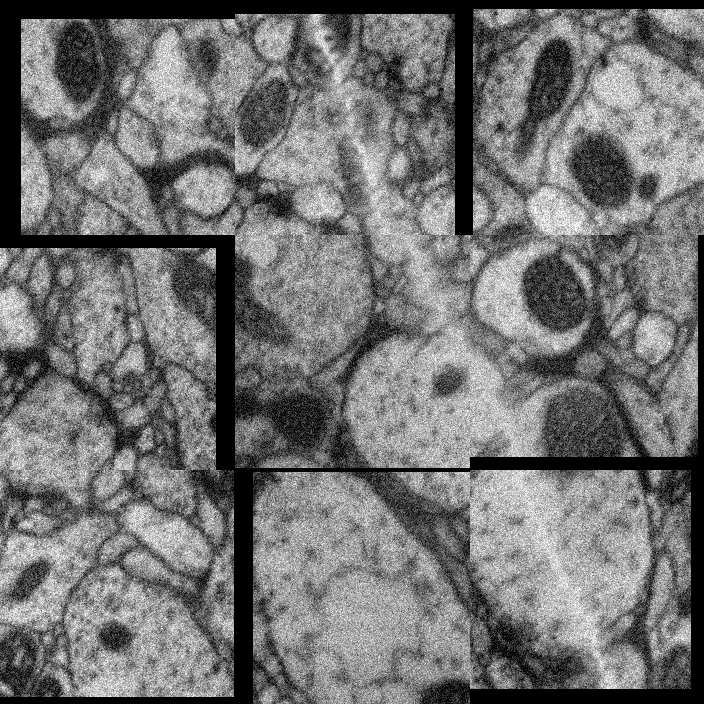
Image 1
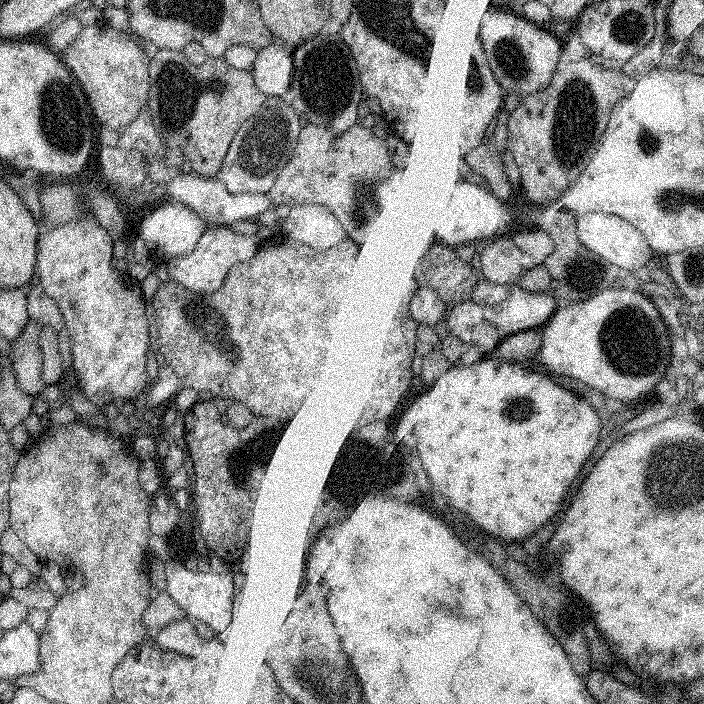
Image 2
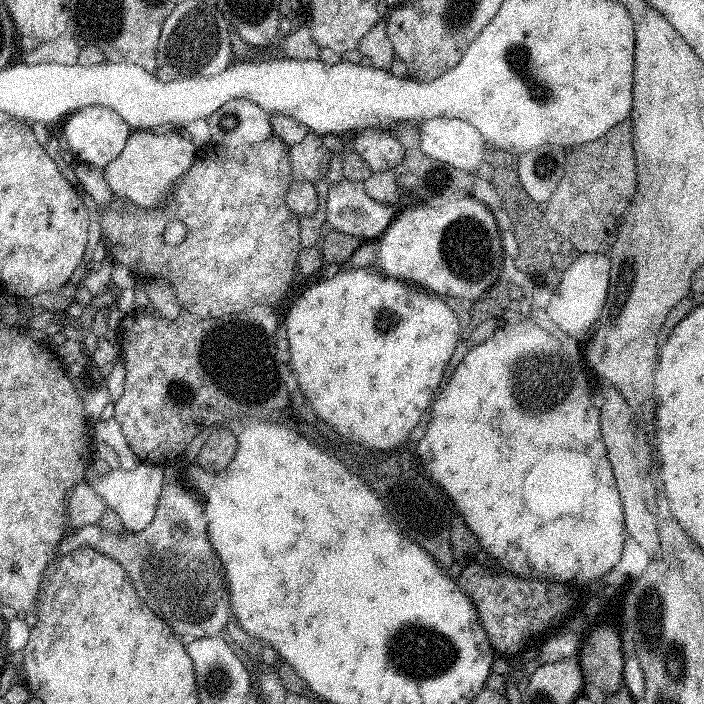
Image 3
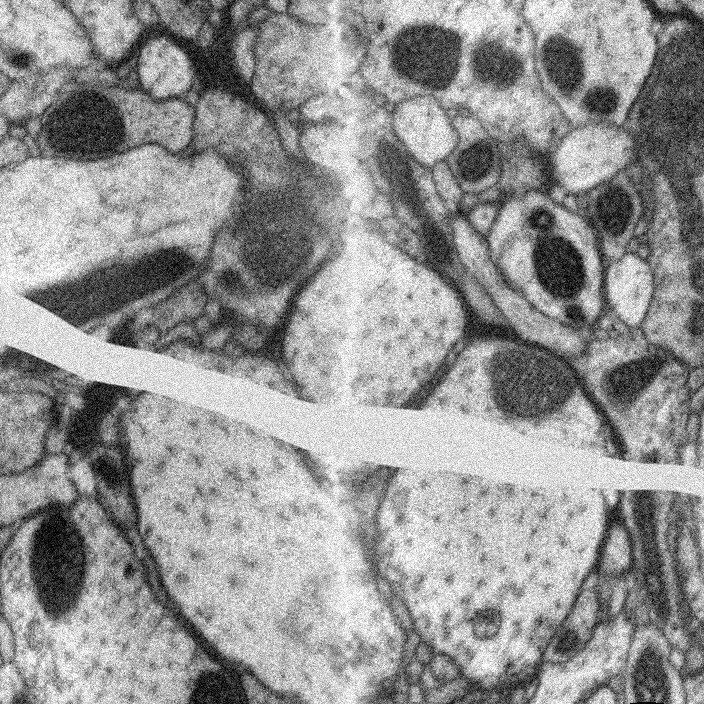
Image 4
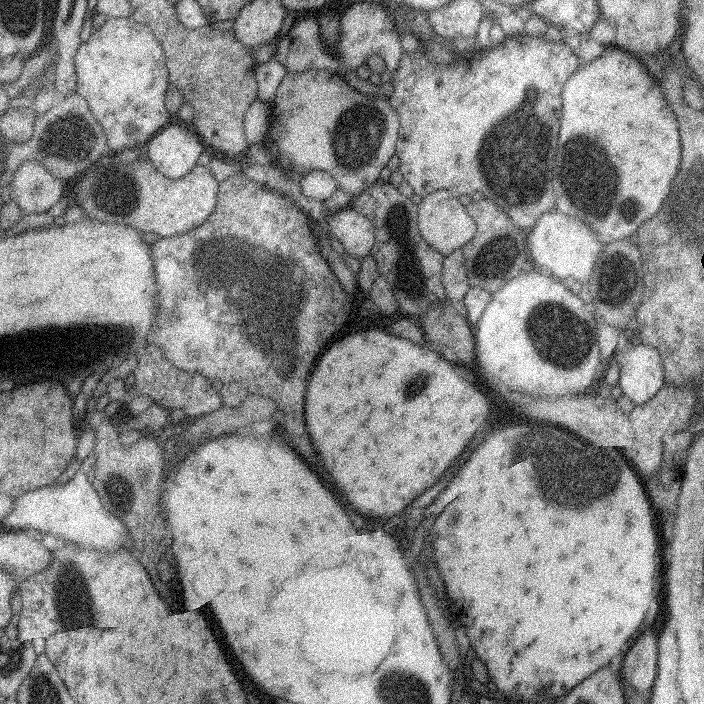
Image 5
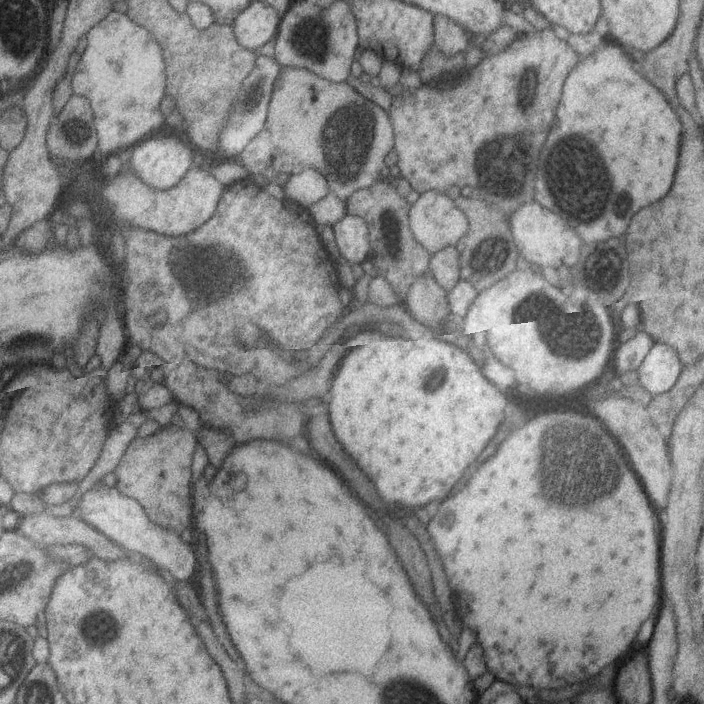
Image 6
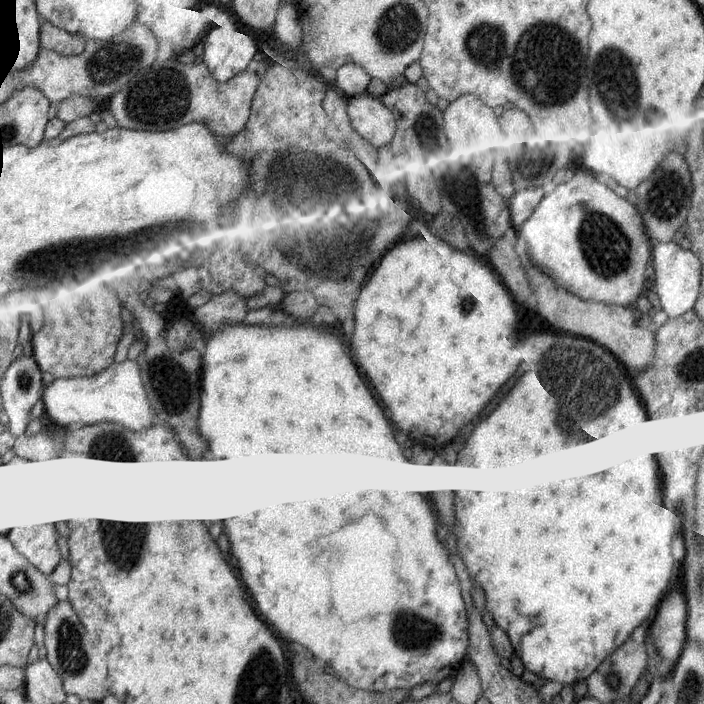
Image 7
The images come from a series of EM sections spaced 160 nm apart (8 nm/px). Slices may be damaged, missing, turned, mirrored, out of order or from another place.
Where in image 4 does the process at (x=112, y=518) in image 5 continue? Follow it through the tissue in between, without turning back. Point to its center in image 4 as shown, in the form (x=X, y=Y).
(x=48, y=486)

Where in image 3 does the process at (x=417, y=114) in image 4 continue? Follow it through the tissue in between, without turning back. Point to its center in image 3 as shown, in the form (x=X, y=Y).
(x=382, y=152)

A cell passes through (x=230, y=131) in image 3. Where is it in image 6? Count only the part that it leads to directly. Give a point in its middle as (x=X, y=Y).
(x=304, y=188)

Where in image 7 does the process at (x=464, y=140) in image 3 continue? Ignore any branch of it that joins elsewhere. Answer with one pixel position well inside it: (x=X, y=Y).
(x=628, y=151)

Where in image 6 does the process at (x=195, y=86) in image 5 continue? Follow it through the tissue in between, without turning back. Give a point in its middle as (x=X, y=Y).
(x=205, y=68)

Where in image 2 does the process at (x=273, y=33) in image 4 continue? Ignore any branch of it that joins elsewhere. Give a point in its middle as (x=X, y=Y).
(x=327, y=170)

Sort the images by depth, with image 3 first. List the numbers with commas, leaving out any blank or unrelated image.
3, 2, 1, 6, 5, 7, 4

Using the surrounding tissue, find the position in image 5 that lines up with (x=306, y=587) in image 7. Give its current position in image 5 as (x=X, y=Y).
(x=283, y=632)

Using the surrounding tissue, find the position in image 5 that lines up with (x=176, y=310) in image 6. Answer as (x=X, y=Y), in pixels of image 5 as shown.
(x=177, y=311)

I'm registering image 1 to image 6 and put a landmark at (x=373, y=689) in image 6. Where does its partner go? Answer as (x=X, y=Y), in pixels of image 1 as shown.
(x=408, y=693)

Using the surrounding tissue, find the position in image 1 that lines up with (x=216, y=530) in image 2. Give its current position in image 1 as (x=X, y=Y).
(x=200, y=477)

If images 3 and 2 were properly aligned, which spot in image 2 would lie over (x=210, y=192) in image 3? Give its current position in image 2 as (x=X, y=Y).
(x=272, y=292)

